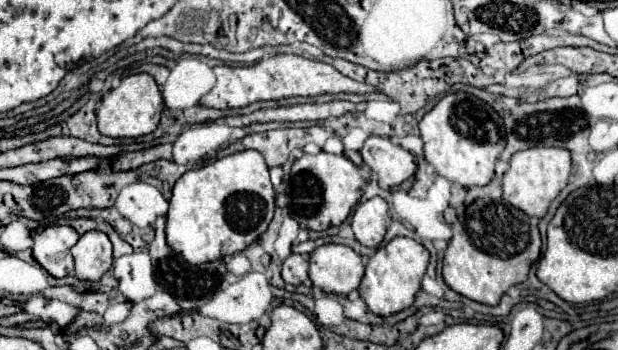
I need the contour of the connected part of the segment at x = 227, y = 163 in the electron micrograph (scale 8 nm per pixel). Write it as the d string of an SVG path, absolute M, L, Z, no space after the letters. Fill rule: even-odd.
M238 151L200 169L186 171L172 189L166 241L188 263L200 265L246 249L268 227L274 215L274 187L264 157L254 151Z

